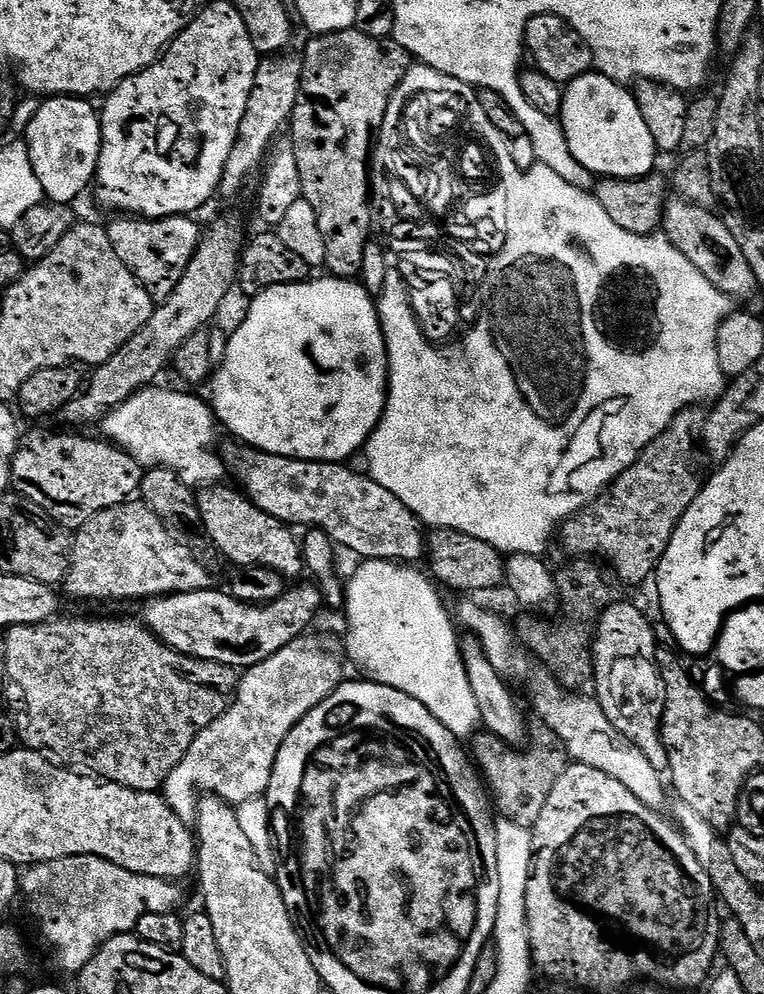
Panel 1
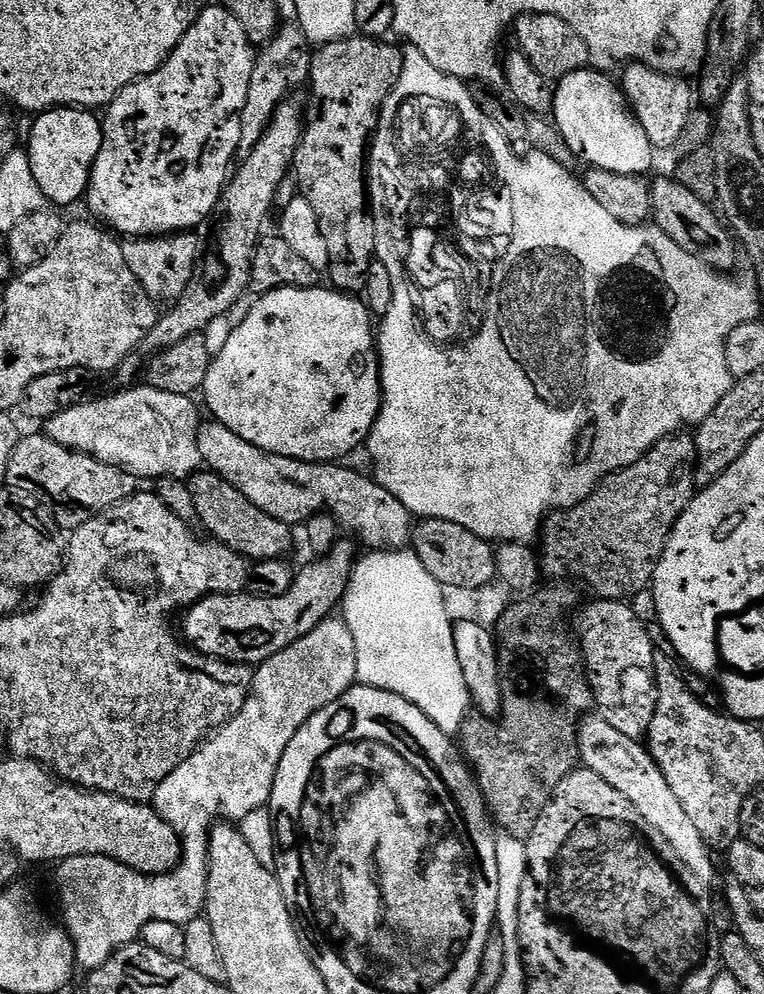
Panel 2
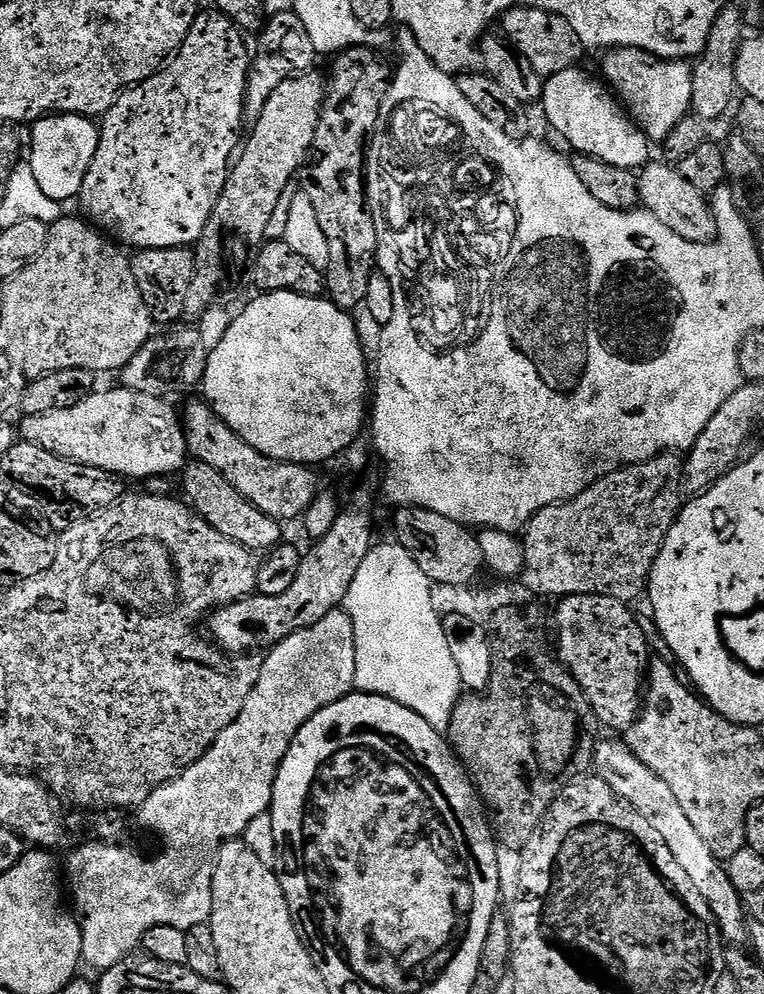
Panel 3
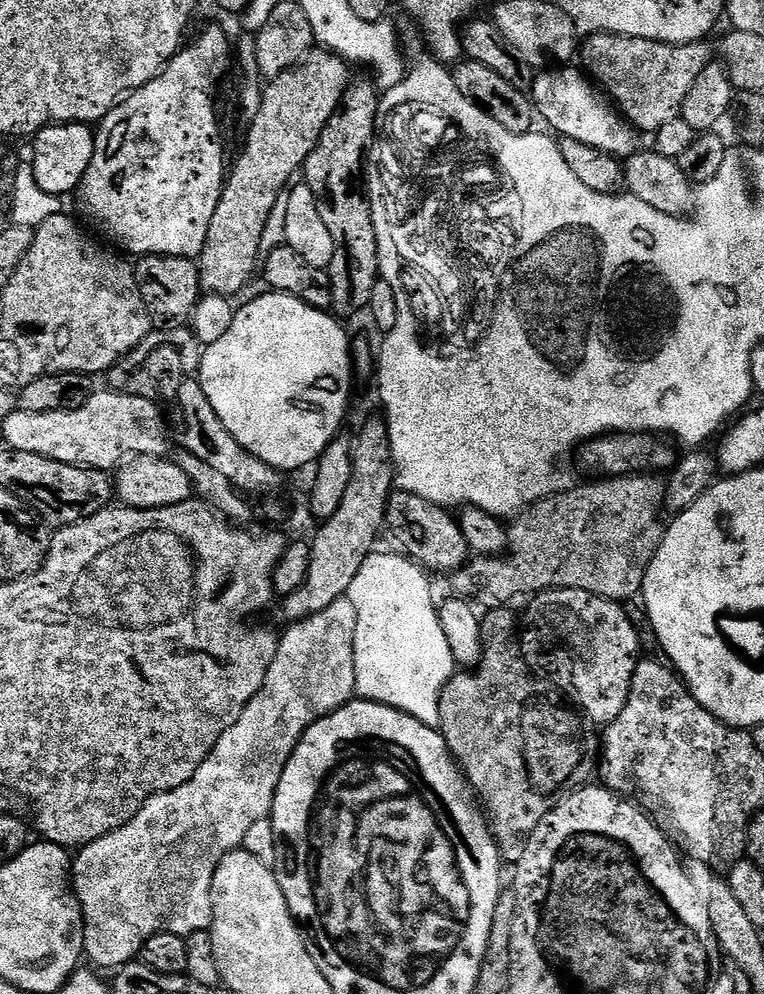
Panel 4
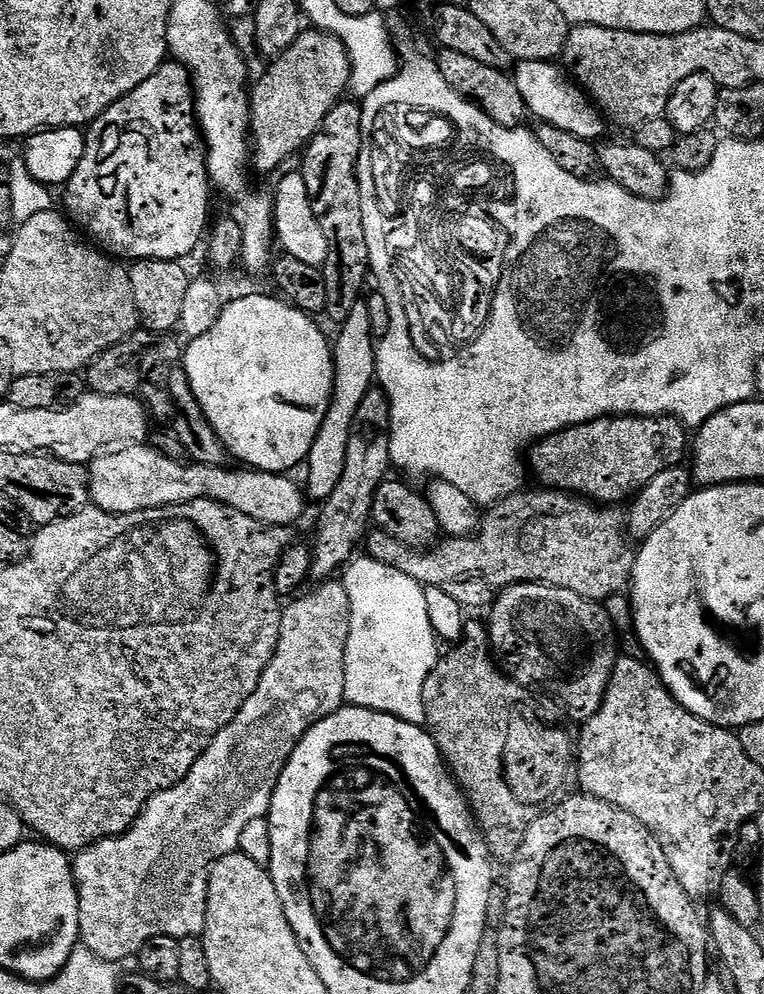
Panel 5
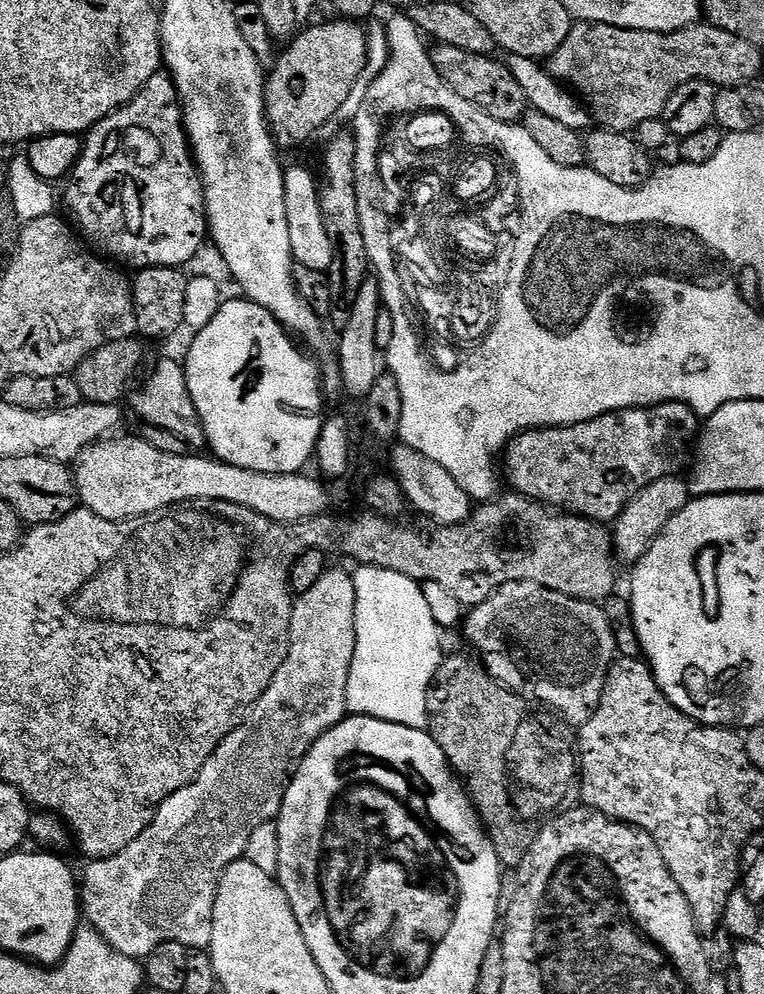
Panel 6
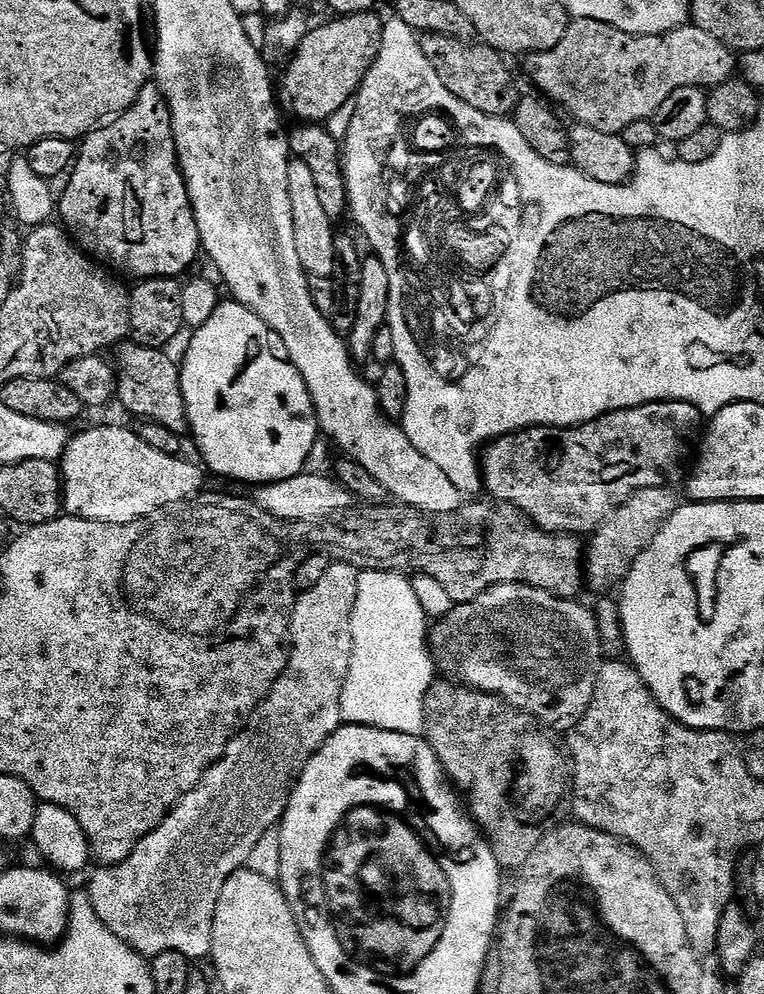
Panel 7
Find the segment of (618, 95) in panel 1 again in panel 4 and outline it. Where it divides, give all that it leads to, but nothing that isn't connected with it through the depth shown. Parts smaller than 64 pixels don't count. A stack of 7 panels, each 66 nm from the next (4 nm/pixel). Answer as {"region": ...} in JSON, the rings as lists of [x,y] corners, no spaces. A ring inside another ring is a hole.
{"region":[[[560,66],[555,70],[541,71],[533,79],[530,99],[539,119],[541,121],[545,120],[553,128],[553,130],[551,129],[553,133],[561,132],[559,135],[565,140],[586,142],[586,146],[594,146],[594,150],[602,150],[606,154],[617,158],[635,156],[638,151],[638,145],[636,145],[637,129],[633,128],[631,123],[613,107],[609,97],[583,71],[580,72],[575,72],[572,66]]]}

